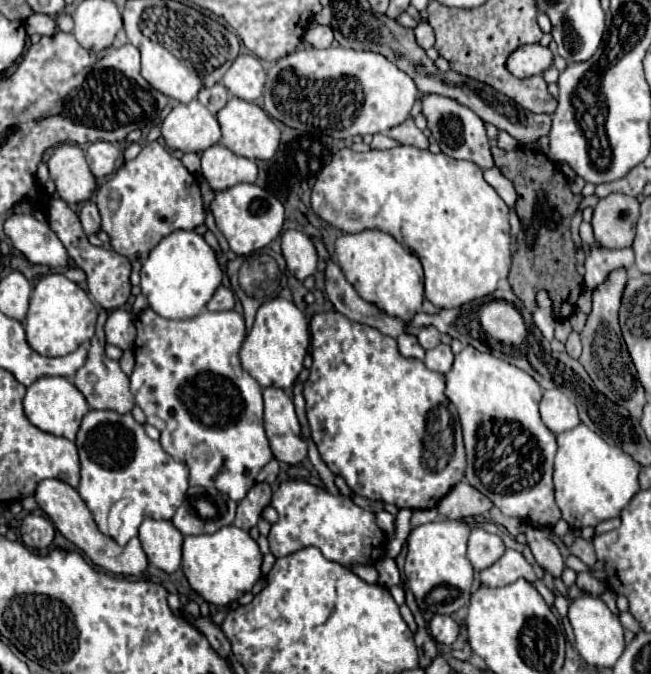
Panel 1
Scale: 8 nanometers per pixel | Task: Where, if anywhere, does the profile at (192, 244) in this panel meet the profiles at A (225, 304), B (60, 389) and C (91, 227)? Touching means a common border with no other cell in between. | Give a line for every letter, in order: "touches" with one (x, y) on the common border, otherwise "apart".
A: touches (212, 296)
B: apart
C: apart

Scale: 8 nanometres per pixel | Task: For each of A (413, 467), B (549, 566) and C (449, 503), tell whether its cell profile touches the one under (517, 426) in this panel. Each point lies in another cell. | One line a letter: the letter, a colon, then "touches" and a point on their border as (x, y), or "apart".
A: touches (460, 425)
B: touches (539, 526)
C: touches (479, 491)

